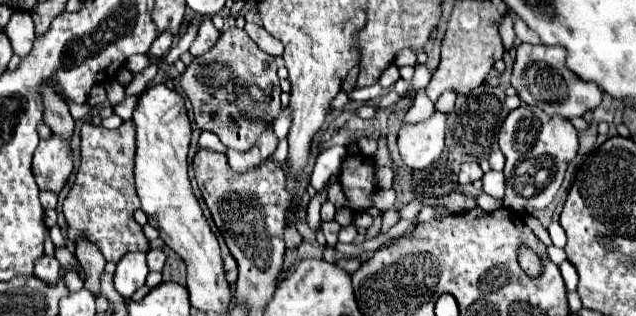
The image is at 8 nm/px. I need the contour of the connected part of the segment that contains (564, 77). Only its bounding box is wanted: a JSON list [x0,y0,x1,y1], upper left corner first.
[511,43,601,117]

